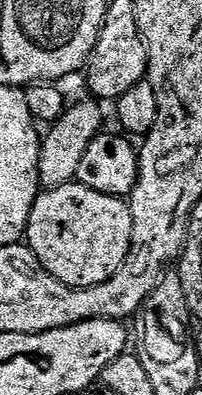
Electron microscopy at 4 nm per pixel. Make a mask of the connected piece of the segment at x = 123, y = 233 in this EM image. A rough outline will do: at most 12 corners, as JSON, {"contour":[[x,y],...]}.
{"contour":[[72,183],[40,192],[25,241],[88,289],[125,263],[124,198]]}

